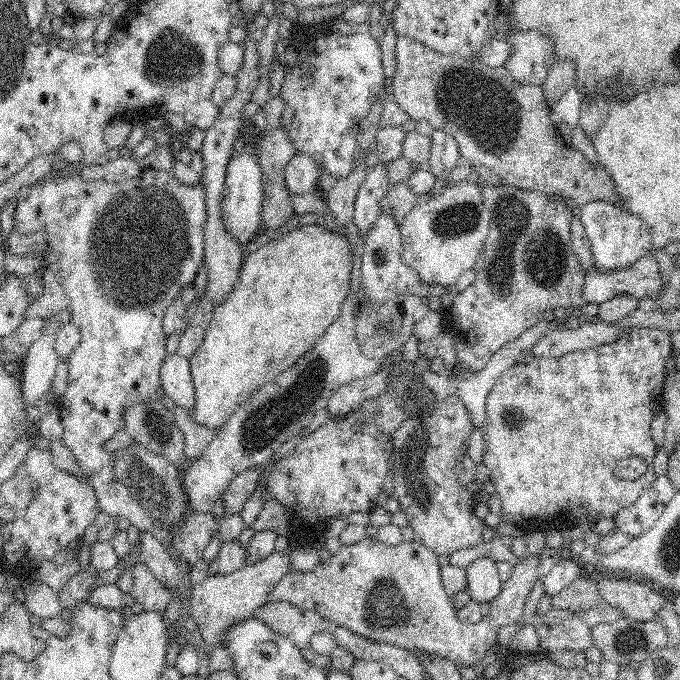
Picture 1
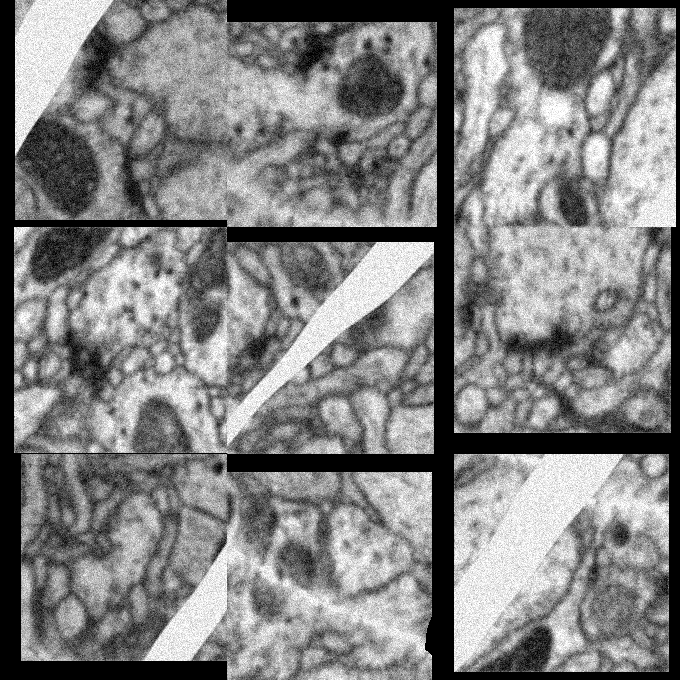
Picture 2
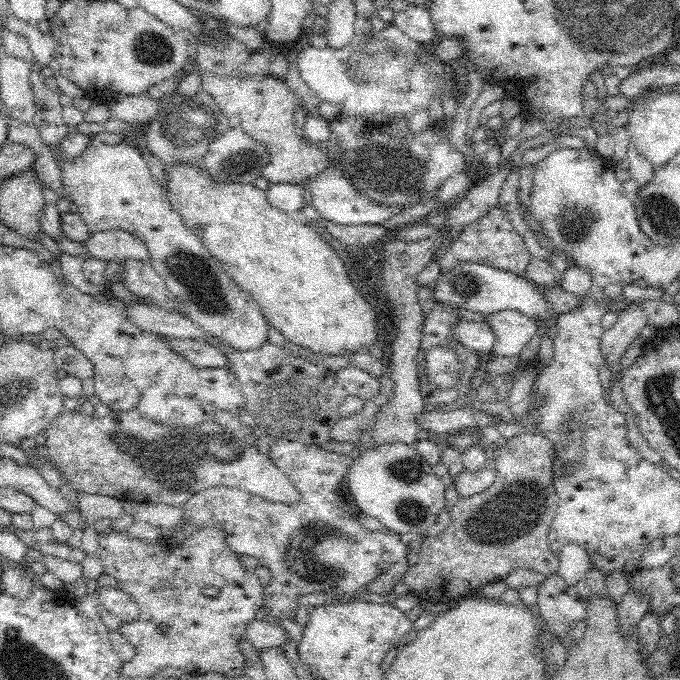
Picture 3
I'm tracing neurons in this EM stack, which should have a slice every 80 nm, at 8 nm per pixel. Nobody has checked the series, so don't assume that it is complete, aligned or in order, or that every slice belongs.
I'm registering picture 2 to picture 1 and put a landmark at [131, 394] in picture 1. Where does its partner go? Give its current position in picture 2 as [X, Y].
[553, 180]

